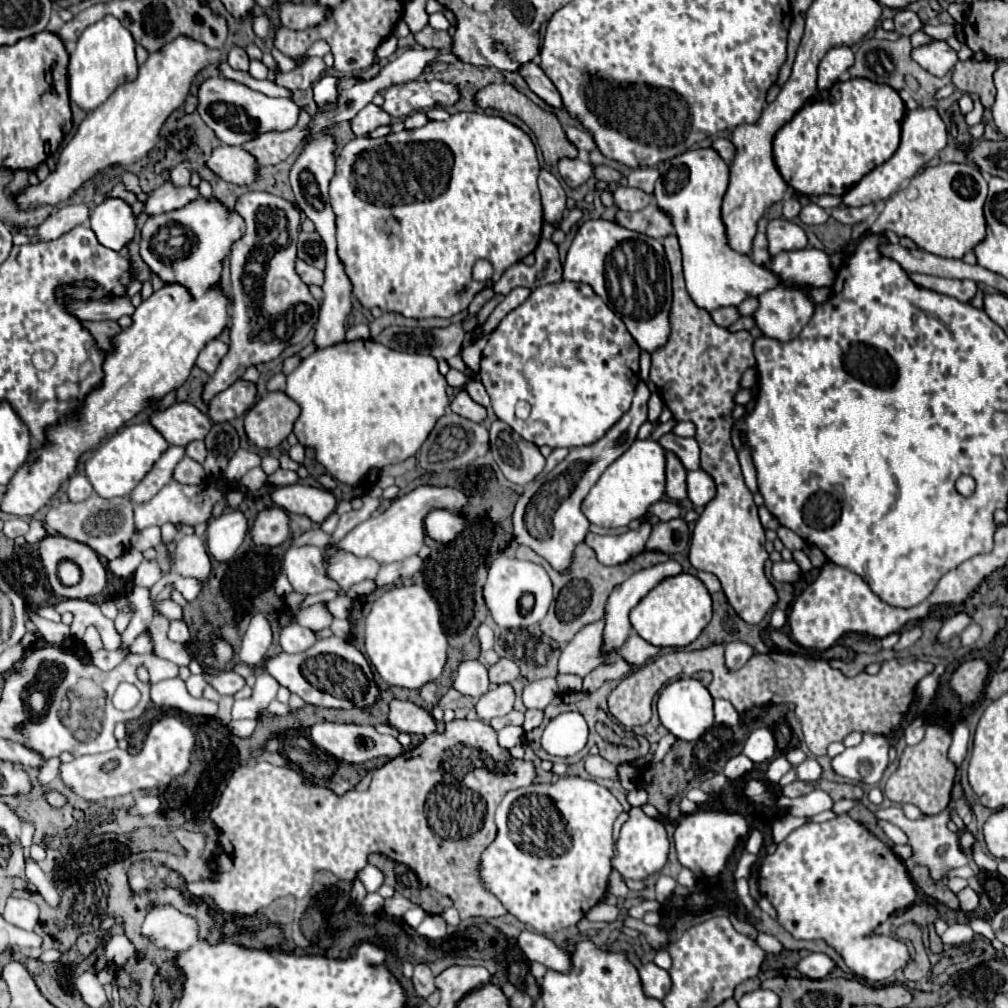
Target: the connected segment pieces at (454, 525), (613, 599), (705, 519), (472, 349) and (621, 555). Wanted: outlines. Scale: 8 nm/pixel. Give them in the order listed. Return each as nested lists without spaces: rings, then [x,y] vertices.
[[[435,509],[425,517],[425,529],[431,539],[441,541],[441,543],[449,543],[461,533],[463,519],[457,513]]]
[[[669,559],[665,565],[655,565],[653,569],[643,569],[641,573],[635,573],[633,577],[629,577],[627,581],[623,581],[621,585],[617,585],[617,587],[611,591],[611,595],[609,595],[609,599],[607,599],[607,605],[605,605],[605,629],[603,629],[603,645],[601,645],[601,653],[603,653],[603,655],[609,655],[609,653],[611,653],[613,657],[617,657],[621,645],[627,641],[629,631],[631,631],[629,611],[631,611],[657,583],[661,583],[665,577],[673,577],[673,575],[677,575],[677,573],[681,573],[681,565]]]
[[[667,235],[663,239],[663,247],[667,253],[667,261],[671,270],[672,277],[672,305],[669,311],[669,323],[671,323],[671,335],[665,345],[661,345],[657,351],[651,353],[651,371],[649,379],[661,389],[661,397],[669,411],[673,413],[675,421],[691,421],[695,425],[695,439],[701,447],[701,469],[707,471],[715,485],[717,485],[717,495],[705,505],[703,513],[699,515],[695,529],[693,529],[693,539],[691,539],[691,565],[699,571],[709,571],[719,577],[721,587],[737,611],[737,615],[755,625],[759,623],[765,613],[777,603],[777,593],[771,587],[771,583],[765,577],[765,561],[769,553],[763,549],[765,543],[765,529],[761,527],[759,515],[757,515],[757,505],[753,503],[753,493],[747,489],[737,451],[731,443],[731,427],[733,427],[733,407],[735,407],[735,395],[739,391],[739,381],[745,369],[755,367],[755,357],[753,357],[753,337],[749,331],[729,331],[727,327],[719,327],[713,319],[711,313],[697,307],[683,281],[683,269],[681,269],[681,251],[675,235]]]
[[[481,337],[481,339],[475,339],[467,349],[463,349],[461,351],[461,357],[463,357],[463,361],[477,373],[479,371],[479,361],[481,361],[481,351],[483,351],[483,347],[485,347],[485,343],[487,343],[487,337]]]
[[[641,529],[637,531],[627,531],[623,535],[595,535],[587,533],[585,543],[595,551],[595,557],[601,565],[619,565],[625,563],[627,559],[639,555],[645,549],[647,537],[651,529]]]

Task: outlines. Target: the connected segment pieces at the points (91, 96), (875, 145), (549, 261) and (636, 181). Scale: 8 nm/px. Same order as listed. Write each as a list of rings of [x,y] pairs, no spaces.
[[[107,15],[101,21],[89,25],[81,33],[81,37],[77,41],[77,49],[71,55],[69,65],[67,65],[71,103],[79,105],[79,109],[83,109],[85,113],[91,113],[99,105],[103,105],[119,85],[133,81],[135,77],[137,77],[135,41],[133,41],[131,33],[121,25],[121,21]]]
[[[851,79],[845,83],[839,81],[827,91],[817,91],[777,133],[773,141],[777,169],[783,179],[803,195],[845,195],[853,185],[857,185],[857,181],[861,181],[861,177],[865,177],[897,151],[901,139],[901,121],[905,113],[907,107],[903,99],[889,85],[879,85],[869,79]]]
[[[541,239],[535,249],[535,263],[525,265],[523,261],[519,261],[511,265],[493,285],[493,291],[507,295],[515,287],[537,289],[541,285],[557,281],[561,281],[561,261],[557,247],[549,239]]]
[[[645,167],[645,169],[633,169],[627,173],[627,185],[629,187],[637,187],[645,193],[653,193],[653,185],[659,177],[659,171],[653,167]]]

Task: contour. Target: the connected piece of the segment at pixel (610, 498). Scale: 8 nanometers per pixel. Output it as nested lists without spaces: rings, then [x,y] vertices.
[[[637,439],[617,461],[613,461],[599,481],[591,487],[583,499],[583,515],[605,529],[625,527],[633,519],[641,517],[653,503],[665,495],[665,449],[653,439]]]

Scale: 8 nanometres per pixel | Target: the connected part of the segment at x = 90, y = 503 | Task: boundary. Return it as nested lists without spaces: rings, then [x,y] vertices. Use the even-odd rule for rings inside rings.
[[[93,493],[89,499],[85,499],[81,503],[67,501],[67,503],[61,503],[59,507],[51,507],[45,517],[45,523],[49,527],[53,527],[59,535],[89,545],[99,557],[115,559],[115,557],[121,557],[131,545],[131,537],[135,533],[133,509],[135,507],[127,497],[103,499],[97,493]]]

